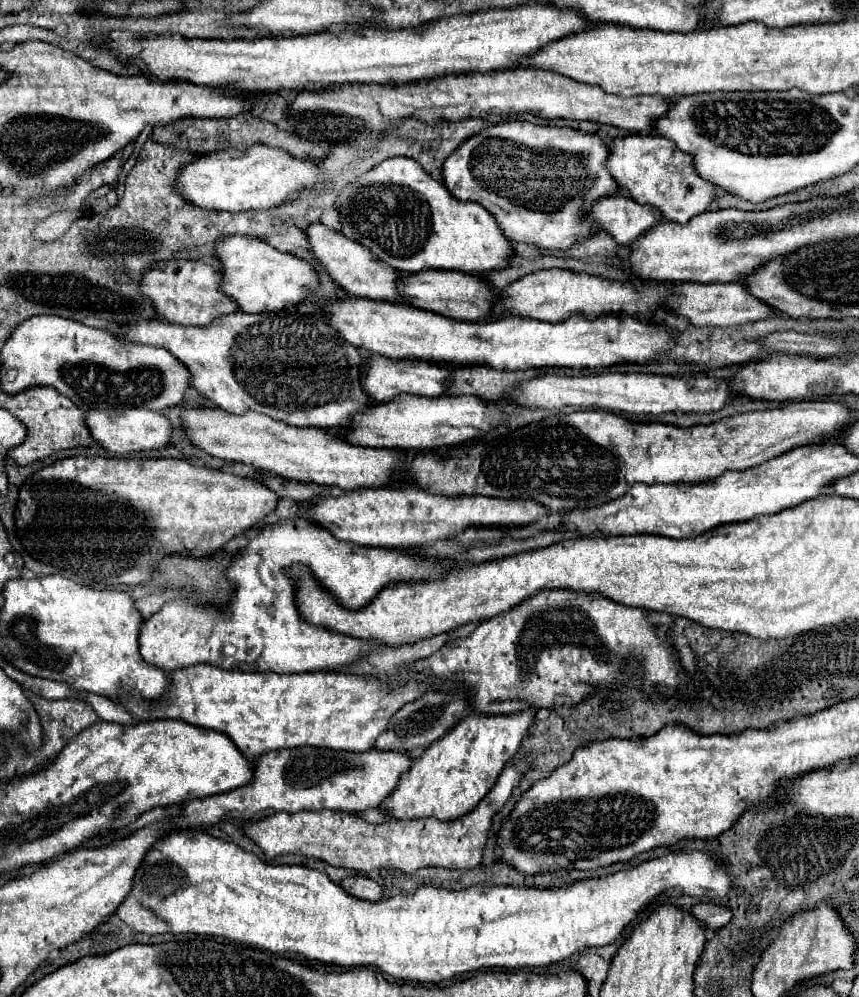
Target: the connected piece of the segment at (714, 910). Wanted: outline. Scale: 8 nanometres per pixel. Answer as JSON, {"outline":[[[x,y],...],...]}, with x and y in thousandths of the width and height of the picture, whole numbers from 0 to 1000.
{"outline":[[[814,905],[804,911],[804,917],[814,921],[823,931],[837,931],[844,929],[851,923],[851,911],[849,909],[837,909],[837,907],[825,907],[825,905]]]}

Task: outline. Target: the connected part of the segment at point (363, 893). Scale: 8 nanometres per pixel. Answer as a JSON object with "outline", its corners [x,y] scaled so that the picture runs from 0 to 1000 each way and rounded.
{"outline":[[[409,879],[409,881],[399,881],[395,887],[404,897],[420,901],[420,903],[430,903],[430,905],[439,905],[444,903],[446,895],[444,889],[439,885],[434,885],[427,879]]]}

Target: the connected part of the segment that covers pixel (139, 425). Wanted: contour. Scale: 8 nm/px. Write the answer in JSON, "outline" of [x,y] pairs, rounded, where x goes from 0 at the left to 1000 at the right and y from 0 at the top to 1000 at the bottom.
{"outline":[[[101,411],[99,413],[101,429],[106,431],[108,441],[134,453],[134,455],[153,455],[153,453],[166,453],[166,451],[185,451],[197,447],[199,443],[199,425],[197,421],[176,411]]]}

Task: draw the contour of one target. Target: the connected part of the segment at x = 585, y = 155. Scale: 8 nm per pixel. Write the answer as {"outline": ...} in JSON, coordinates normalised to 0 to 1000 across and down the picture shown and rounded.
{"outline":[[[590,120],[544,138],[544,142],[539,142],[539,146],[534,146],[534,150],[518,160],[516,183],[530,199],[539,203],[555,203],[572,213],[595,243],[623,245],[637,251],[660,251],[665,245],[686,239],[690,225],[683,221],[683,213],[688,211],[690,203],[718,193],[714,177],[702,164],[707,156],[707,144],[695,134]]]}

